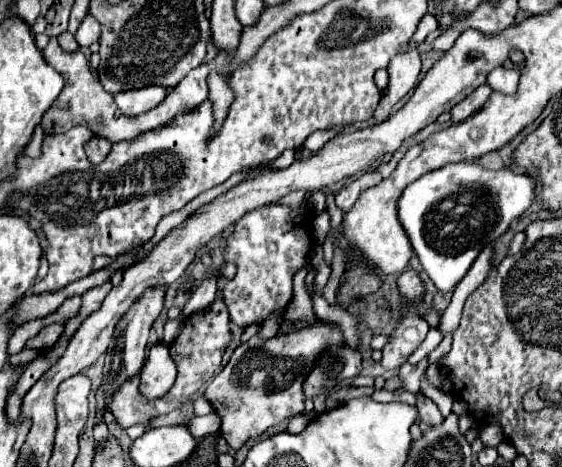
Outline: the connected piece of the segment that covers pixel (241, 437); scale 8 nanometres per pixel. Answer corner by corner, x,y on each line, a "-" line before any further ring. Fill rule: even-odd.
320,319
304,327
292,327
290,331
276,333
270,339
256,335
242,343
204,393
214,411
222,417
220,431
226,443
232,449
240,449
244,441
260,437
284,419
302,415
306,401
302,385
320,353
332,345
346,345
344,333
338,323

